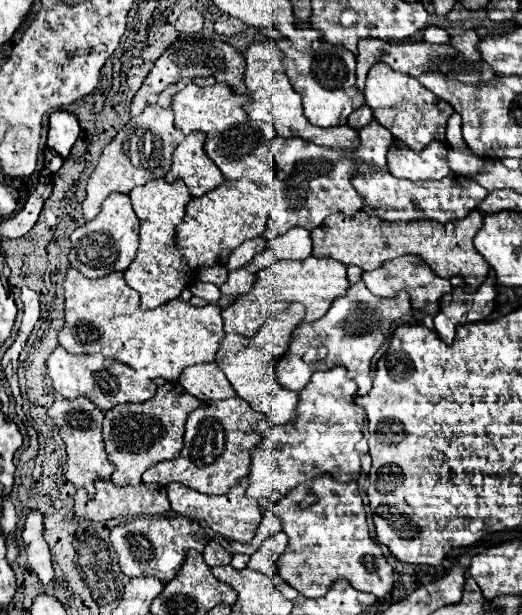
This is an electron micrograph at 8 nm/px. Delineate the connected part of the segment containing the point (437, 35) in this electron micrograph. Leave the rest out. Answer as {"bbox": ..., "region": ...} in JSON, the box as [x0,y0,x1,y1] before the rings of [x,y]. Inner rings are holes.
{"bbox":[424,26,450,44],"region":[[[428,26],[424,32],[424,42],[432,42],[432,44],[446,44],[450,42],[450,36],[444,28],[438,26]]]}

